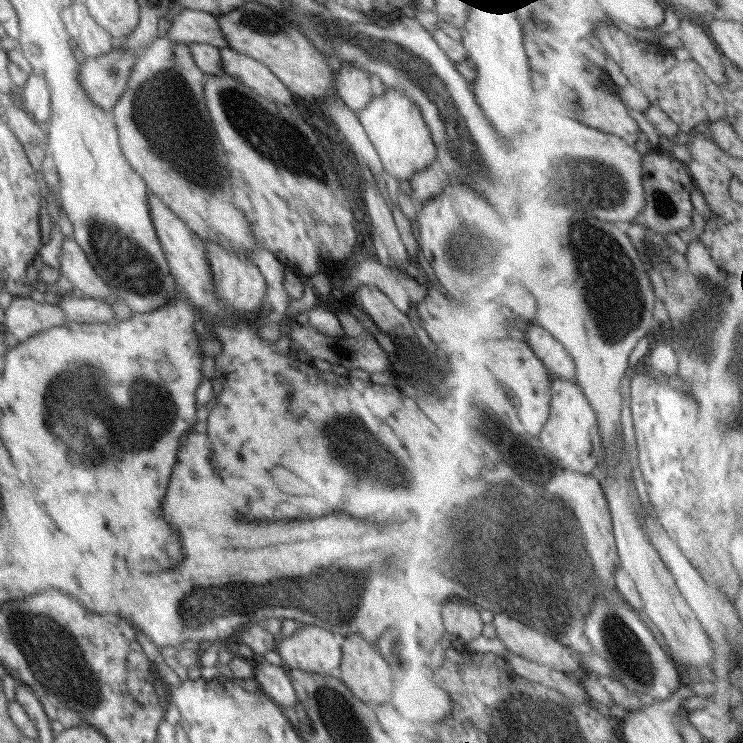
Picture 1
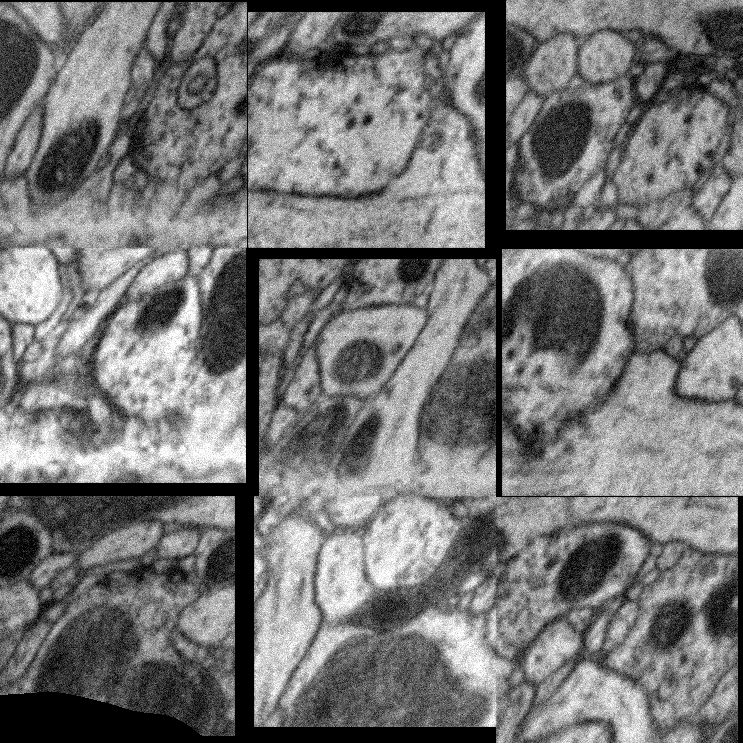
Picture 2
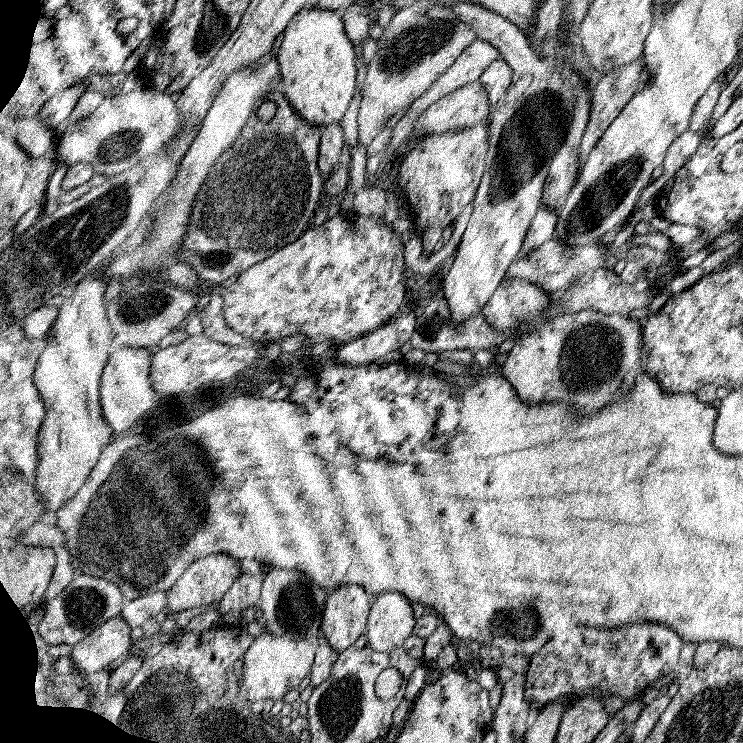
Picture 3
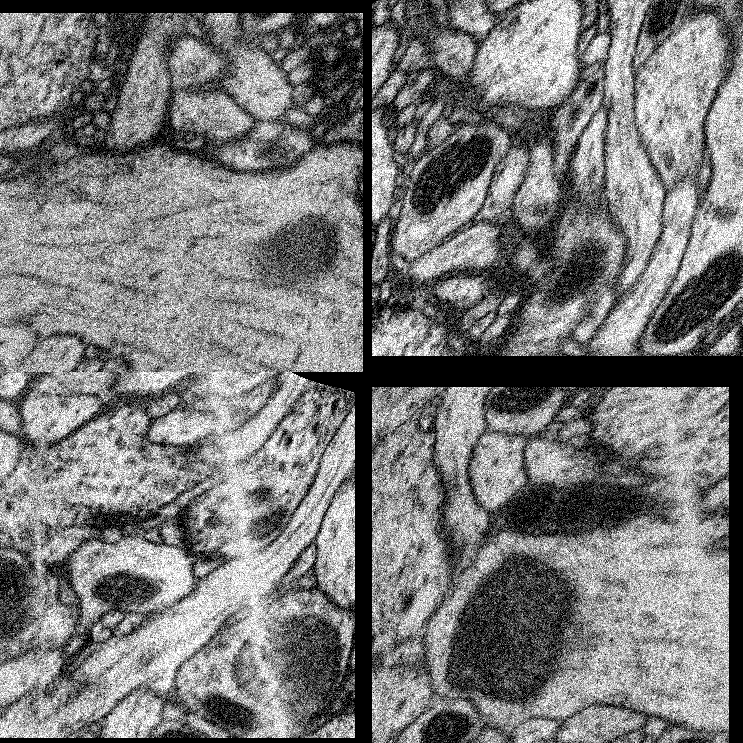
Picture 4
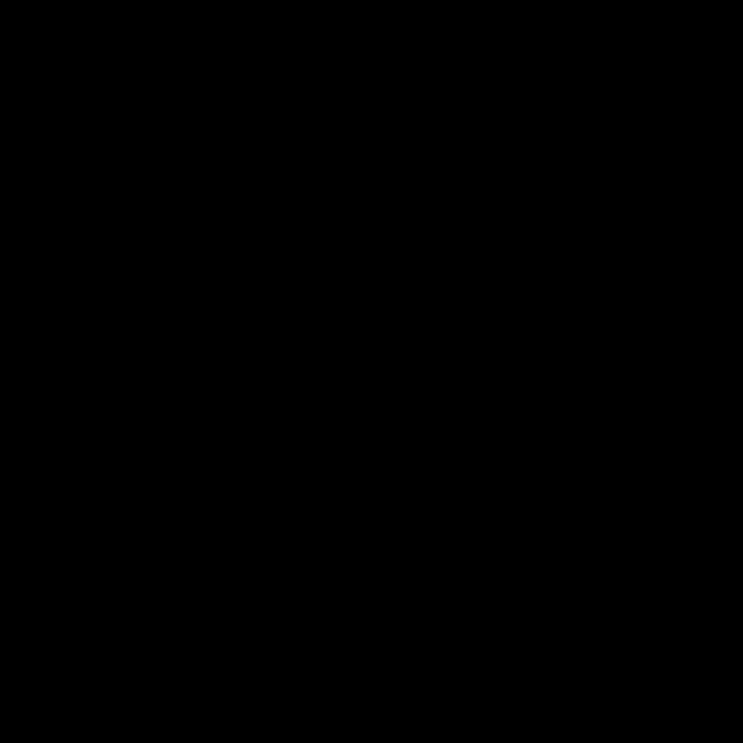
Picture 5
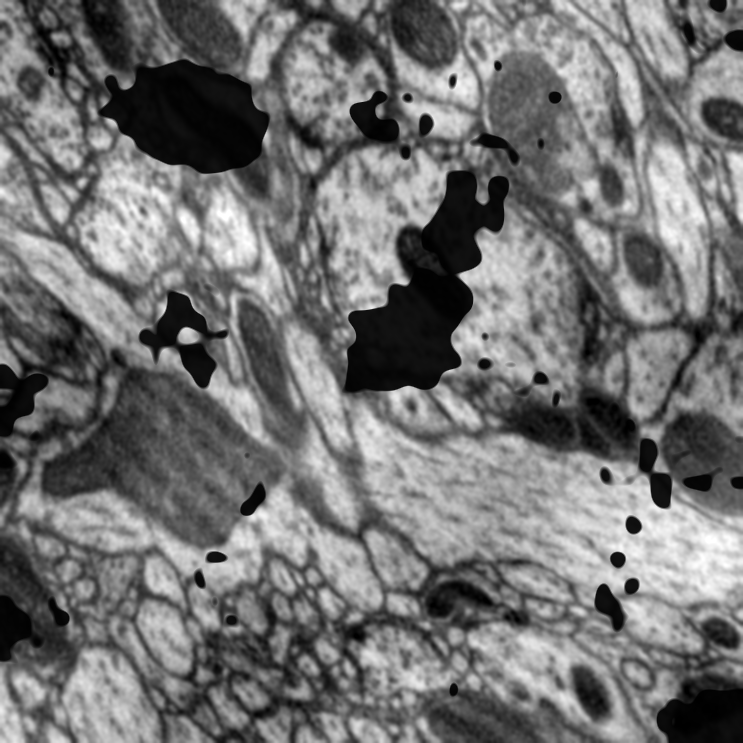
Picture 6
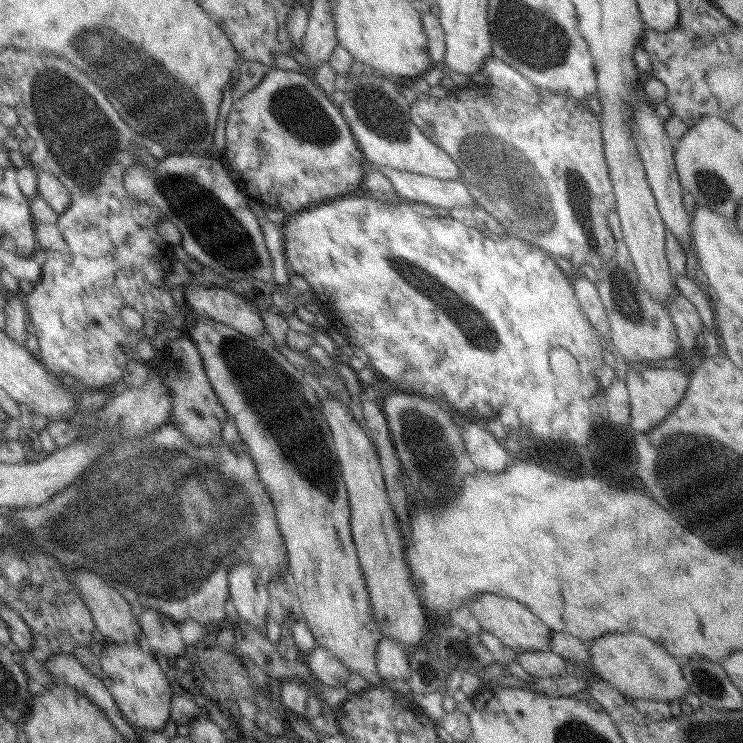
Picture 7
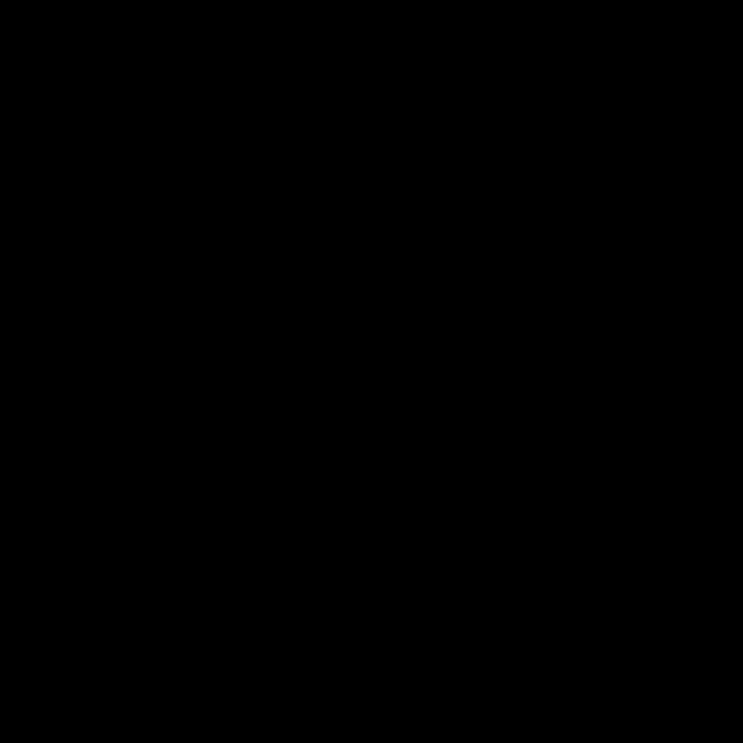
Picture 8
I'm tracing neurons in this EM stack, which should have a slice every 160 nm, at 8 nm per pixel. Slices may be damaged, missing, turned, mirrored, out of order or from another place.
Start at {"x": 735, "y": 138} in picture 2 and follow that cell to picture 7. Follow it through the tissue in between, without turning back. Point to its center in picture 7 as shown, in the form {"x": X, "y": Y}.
{"x": 164, "y": 636}

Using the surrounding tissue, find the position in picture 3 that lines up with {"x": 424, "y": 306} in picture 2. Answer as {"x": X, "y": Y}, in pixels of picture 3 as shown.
{"x": 213, "y": 91}

